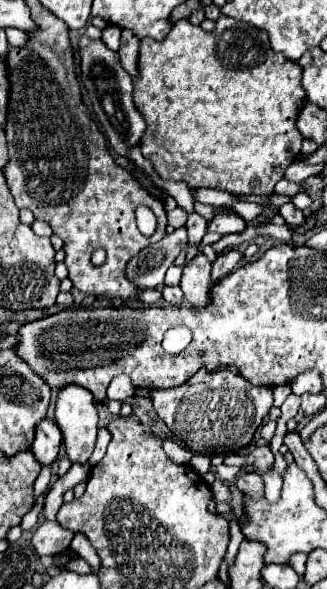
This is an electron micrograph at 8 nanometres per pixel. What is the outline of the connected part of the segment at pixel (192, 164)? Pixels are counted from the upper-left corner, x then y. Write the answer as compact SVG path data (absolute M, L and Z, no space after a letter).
M220 17L208 33L188 19L176 21L164 41L140 41L134 103L146 119L146 131L140 139L142 155L162 179L186 181L190 189L210 187L246 195L272 193L302 147L302 135L296 129L296 111L306 99L300 75L300 65L274 53L268 35L252 25Z

